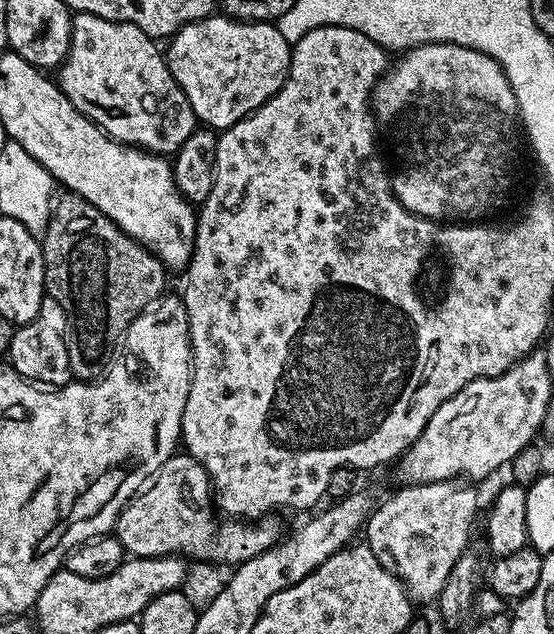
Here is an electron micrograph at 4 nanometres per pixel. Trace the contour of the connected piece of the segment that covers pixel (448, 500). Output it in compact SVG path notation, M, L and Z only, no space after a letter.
M439 481L438 483L411 483L398 486L394 495L378 502L373 508L364 528L367 546L375 557L379 557L379 565L387 569L396 579L401 580L410 598L416 602L434 602L440 598L441 590L447 581L447 573L451 573L455 561L466 554L469 543L469 530L473 527L473 518L477 515L477 495L465 481Z

